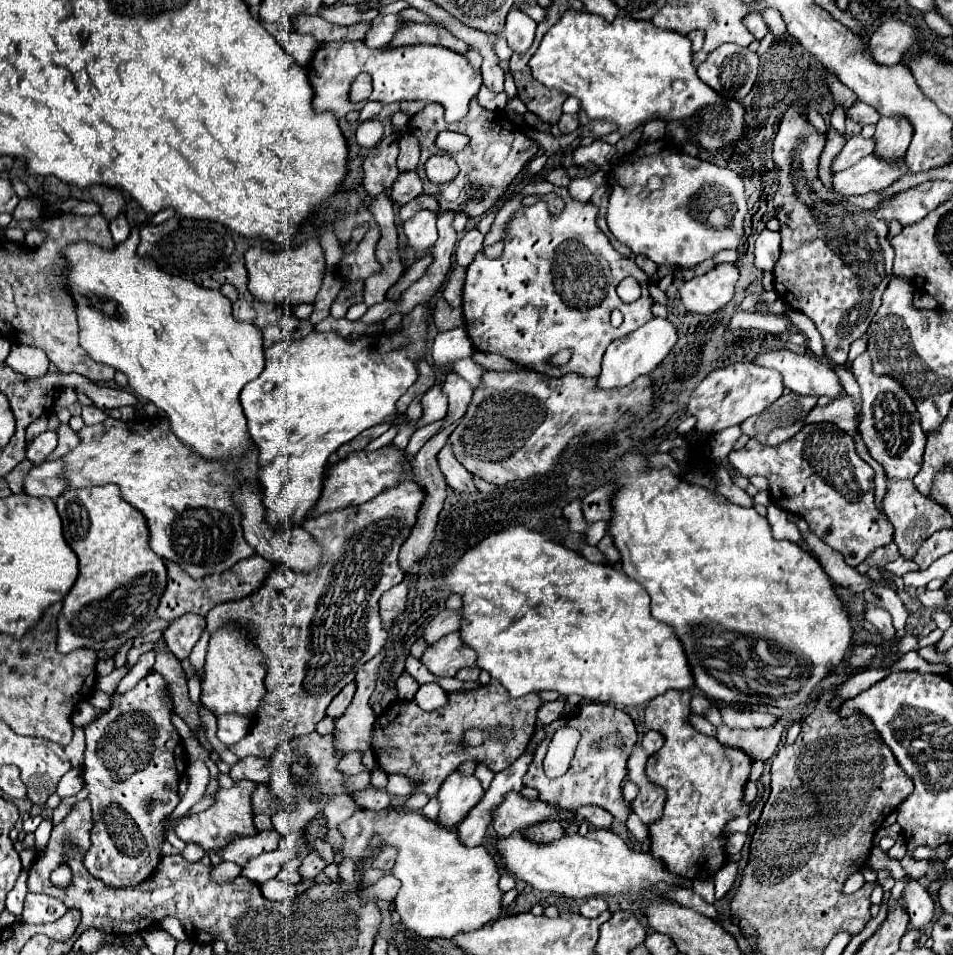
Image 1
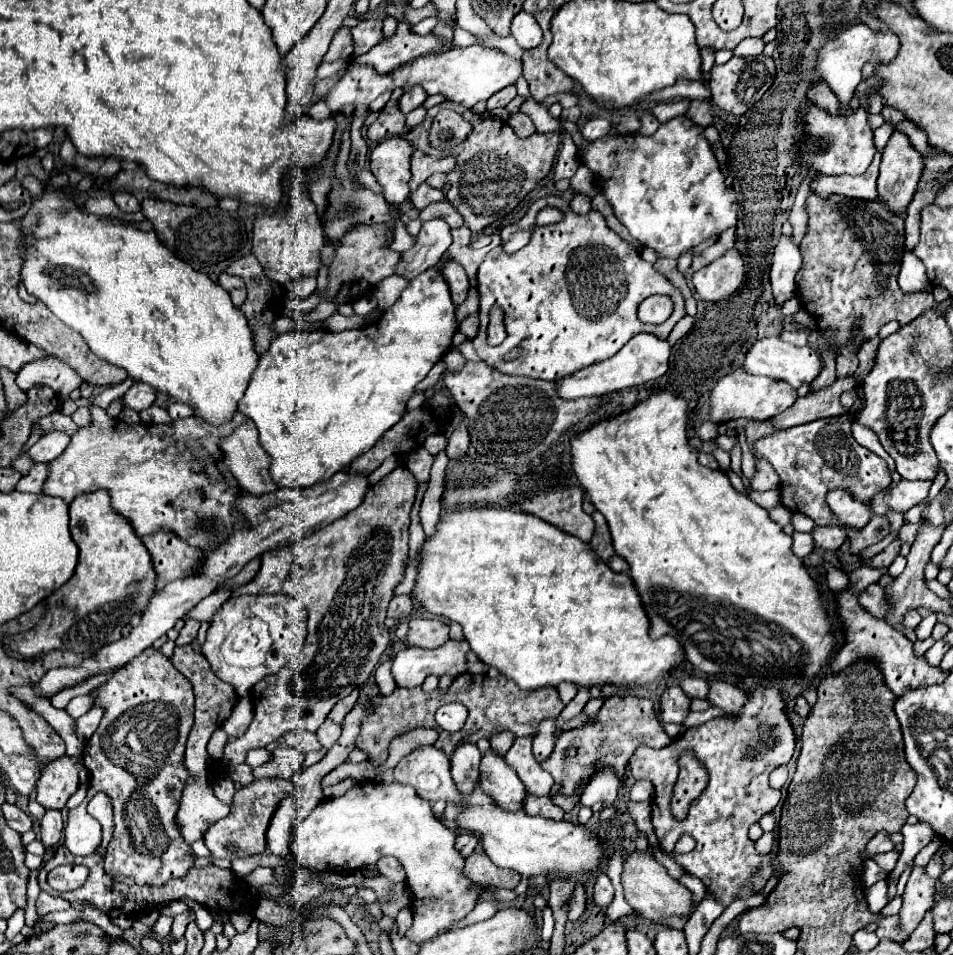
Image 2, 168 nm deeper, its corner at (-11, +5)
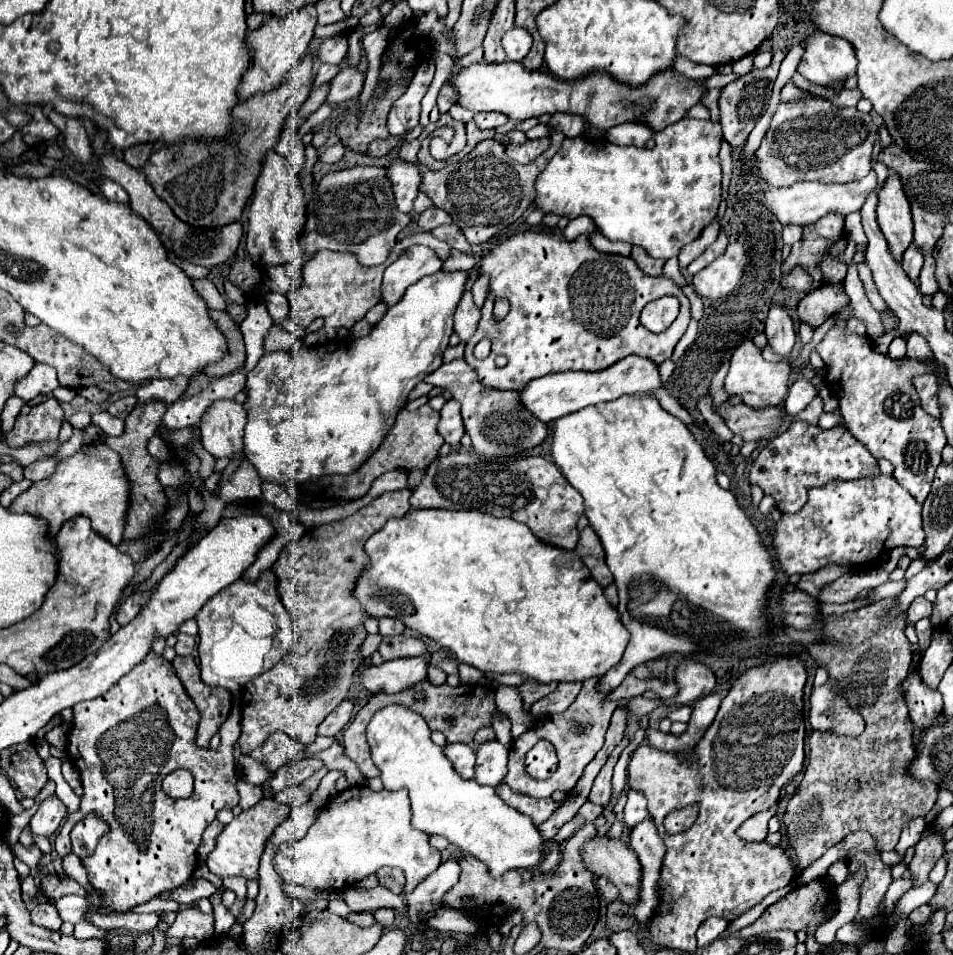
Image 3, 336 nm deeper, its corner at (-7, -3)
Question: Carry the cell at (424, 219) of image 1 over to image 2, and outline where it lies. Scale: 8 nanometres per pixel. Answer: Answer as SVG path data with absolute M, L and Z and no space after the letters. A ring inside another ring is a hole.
M444 220L424 222L420 234L416 236L416 244L410 250L402 252L400 262L396 266L396 274L406 280L416 278L424 270L436 266L446 256L450 244L450 226Z

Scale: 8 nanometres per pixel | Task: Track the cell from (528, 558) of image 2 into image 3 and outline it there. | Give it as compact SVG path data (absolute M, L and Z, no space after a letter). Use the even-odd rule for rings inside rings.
M412 510L408 512L408 516L402 516L400 520L388 520L386 526L366 542L366 552L370 556L370 568L360 576L358 586L356 586L356 596L364 604L366 612L376 618L390 616L390 618L402 620L408 628L416 630L422 636L436 640L444 650L450 650L452 654L456 654L460 662L470 664L482 672L492 672L492 674L514 674L516 672L524 680L536 680L542 684L584 682L590 678L600 678L610 668L614 668L622 660L624 650L630 642L630 634L626 626L622 624L618 610L606 600L602 586L592 578L586 564L580 562L578 552L558 548L554 544L550 546L548 542L538 540L526 524L516 522L512 518L494 518L490 514L482 514L476 510L462 510L462 512Z

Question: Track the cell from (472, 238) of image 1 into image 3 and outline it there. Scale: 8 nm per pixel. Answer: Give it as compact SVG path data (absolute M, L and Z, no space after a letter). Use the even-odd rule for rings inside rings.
M454 250L452 256L448 258L448 262L444 262L442 270L472 270L474 264L476 264L476 260L474 260L472 254L468 256L468 254L462 254L462 252Z

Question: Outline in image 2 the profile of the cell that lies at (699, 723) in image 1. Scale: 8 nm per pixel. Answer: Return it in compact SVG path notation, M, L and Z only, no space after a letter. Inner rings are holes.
M672 686L662 692L660 710L662 710L662 724L668 722L682 724L690 712L690 698L682 692L680 686Z

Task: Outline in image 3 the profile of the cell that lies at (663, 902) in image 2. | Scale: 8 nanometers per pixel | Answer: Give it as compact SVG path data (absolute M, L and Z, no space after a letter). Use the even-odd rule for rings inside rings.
M594 838L584 846L584 862L596 876L608 878L620 892L620 900L636 906L640 898L640 862L636 852L624 840Z

